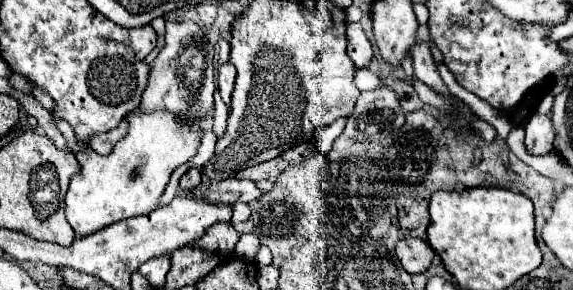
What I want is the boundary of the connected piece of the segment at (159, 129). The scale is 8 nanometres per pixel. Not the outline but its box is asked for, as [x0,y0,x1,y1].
[56,112,203,236]

